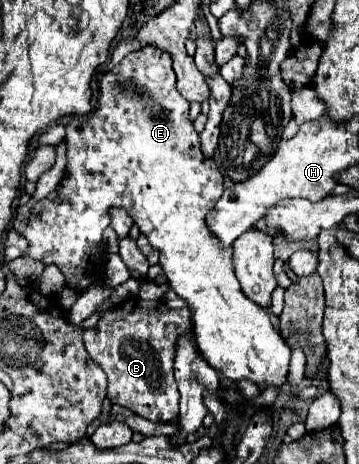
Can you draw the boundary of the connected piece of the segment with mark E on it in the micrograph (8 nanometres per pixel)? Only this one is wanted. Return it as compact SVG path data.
M142 47L140 51L126 55L116 71L118 79L104 79L100 83L100 107L92 111L84 123L66 125L66 173L56 191L36 201L32 207L30 223L24 231L24 237L30 243L26 255L40 259L46 265L58 265L68 287L76 289L76 293L86 291L102 277L104 251L100 245L102 233L110 225L108 209L124 207L132 215L134 223L138 223L140 231L148 237L150 245L160 251L160 265L170 287L186 299L194 323L196 343L210 367L234 383L244 377L258 385L284 385L290 363L290 347L278 331L274 331L268 313L242 293L234 267L230 265L232 249L222 249L222 245L218 245L214 235L206 229L204 217L224 191L224 175L216 161L206 159L202 153L200 133L196 133L188 117L190 103L176 89L176 73L172 69L170 55L154 47Z

